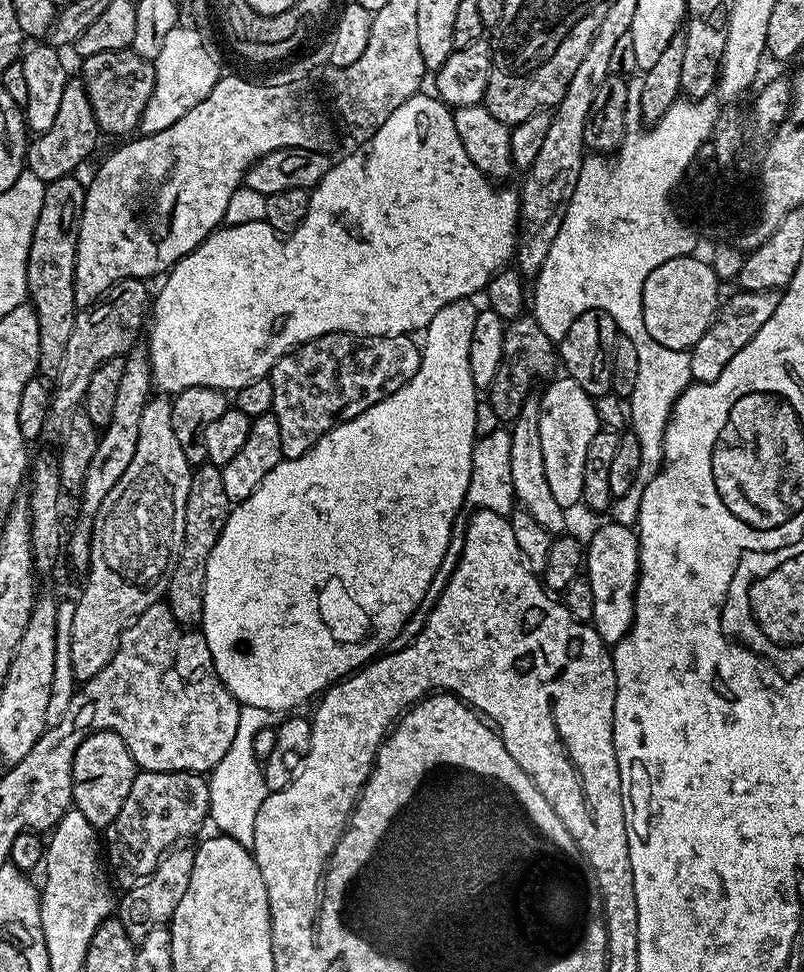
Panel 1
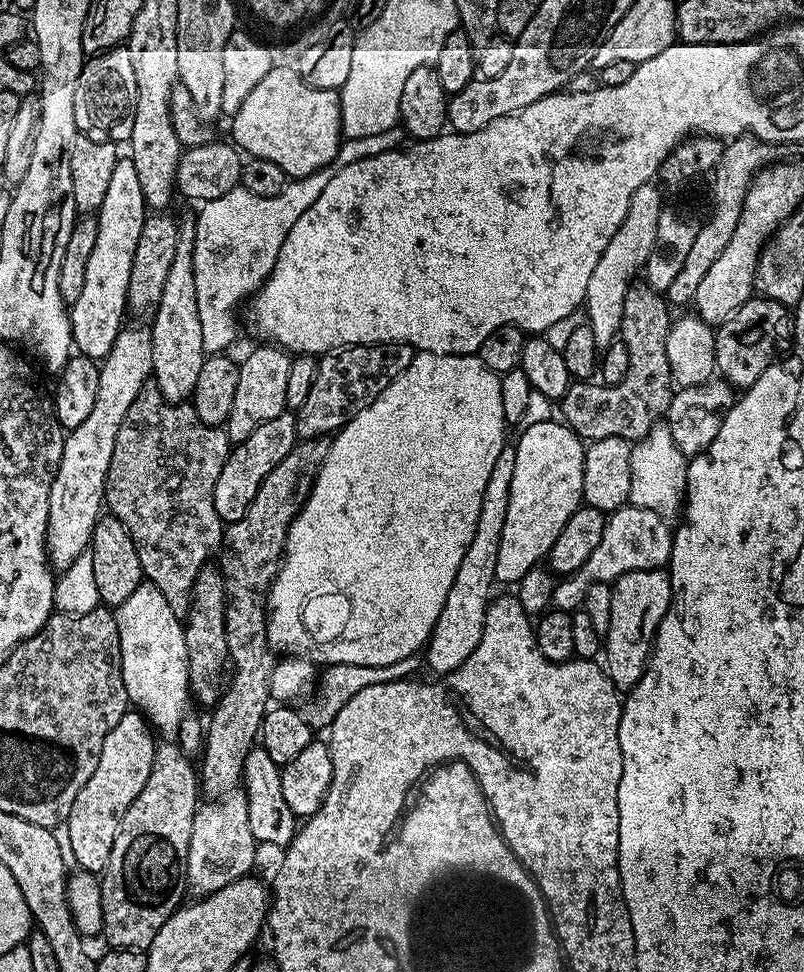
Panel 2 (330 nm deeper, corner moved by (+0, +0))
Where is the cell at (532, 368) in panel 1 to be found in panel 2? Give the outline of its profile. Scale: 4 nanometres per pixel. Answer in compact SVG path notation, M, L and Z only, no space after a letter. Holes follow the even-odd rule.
M633 286L626 294L626 302L622 302L622 322L618 333L619 339L628 346L630 366L626 370L626 378L620 384L603 384L600 382L569 383L563 400L558 408L564 411L563 423L567 424L581 440L591 442L598 438L622 438L629 442L642 440L656 424L661 423L668 415L668 407L672 401L674 385L670 374L670 358L666 358L666 338L672 329L673 313L670 305L661 293L649 286Z

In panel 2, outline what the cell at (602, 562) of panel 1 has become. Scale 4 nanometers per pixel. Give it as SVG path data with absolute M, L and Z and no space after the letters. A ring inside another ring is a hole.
M664 568L634 570L630 574L619 576L611 587L613 602L610 605L609 630L602 636L602 664L617 690L630 690L642 678L648 658L652 655L656 631L672 601L672 577Z

